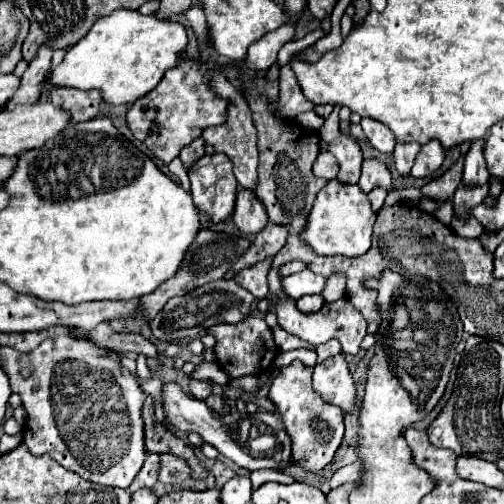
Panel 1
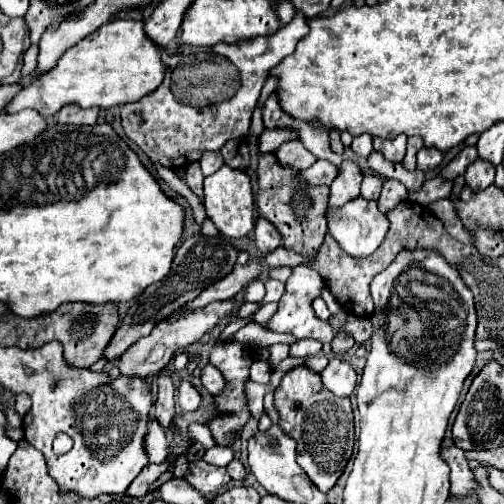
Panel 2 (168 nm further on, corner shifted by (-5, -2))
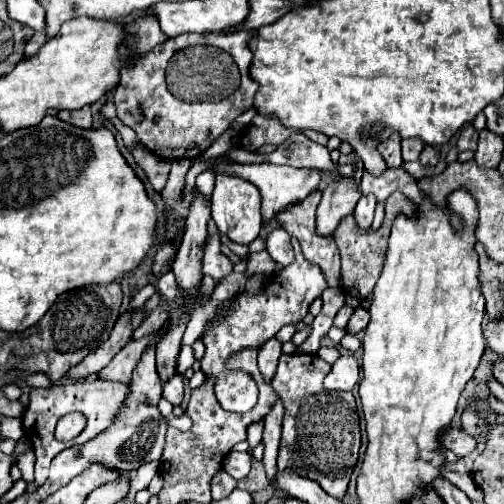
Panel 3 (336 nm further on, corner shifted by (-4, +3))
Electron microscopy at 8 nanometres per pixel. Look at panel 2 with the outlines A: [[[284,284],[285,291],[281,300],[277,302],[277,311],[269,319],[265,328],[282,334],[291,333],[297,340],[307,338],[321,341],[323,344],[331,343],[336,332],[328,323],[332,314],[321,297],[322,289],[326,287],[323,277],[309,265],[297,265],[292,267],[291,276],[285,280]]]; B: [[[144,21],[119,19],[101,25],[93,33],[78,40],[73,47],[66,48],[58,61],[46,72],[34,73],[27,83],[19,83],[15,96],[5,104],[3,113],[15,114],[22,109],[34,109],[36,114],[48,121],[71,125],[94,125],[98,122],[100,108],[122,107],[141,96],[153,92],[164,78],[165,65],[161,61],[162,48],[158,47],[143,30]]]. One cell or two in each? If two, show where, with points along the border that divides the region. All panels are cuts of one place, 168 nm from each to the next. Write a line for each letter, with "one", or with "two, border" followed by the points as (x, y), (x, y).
A: two, border (320, 296), (310, 305), (314, 313), (321, 320), (327, 321)
B: two, border (99, 108), (97, 106), (81, 108), (76, 105), (65, 105), (53, 116), (53, 120)

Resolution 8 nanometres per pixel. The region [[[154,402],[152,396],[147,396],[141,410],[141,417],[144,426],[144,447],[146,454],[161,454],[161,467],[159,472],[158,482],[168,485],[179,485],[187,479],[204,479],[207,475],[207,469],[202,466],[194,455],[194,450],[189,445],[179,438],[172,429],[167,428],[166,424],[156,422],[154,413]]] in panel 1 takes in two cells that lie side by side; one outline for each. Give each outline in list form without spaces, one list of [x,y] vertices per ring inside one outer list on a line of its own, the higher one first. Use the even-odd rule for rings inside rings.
[[[147,396],[141,410],[141,417],[144,426],[144,447],[146,454],[172,454],[177,457],[185,457],[192,467],[193,479],[204,479],[207,469],[202,466],[194,455],[194,450],[179,438],[166,424],[156,422],[154,413],[154,402],[152,396]]]
[[[161,454],[158,482],[176,486],[191,478],[192,467],[187,458]]]

